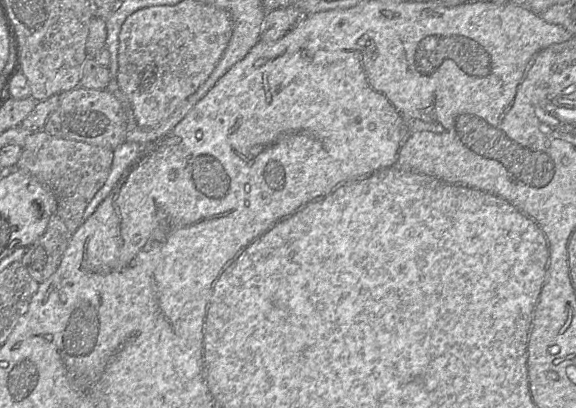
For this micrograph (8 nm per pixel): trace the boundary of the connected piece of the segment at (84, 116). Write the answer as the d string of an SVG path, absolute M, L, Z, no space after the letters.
M78 86L60 93L59 103L42 130L69 140L115 150L126 141L125 113L119 100L106 89L88 89Z

